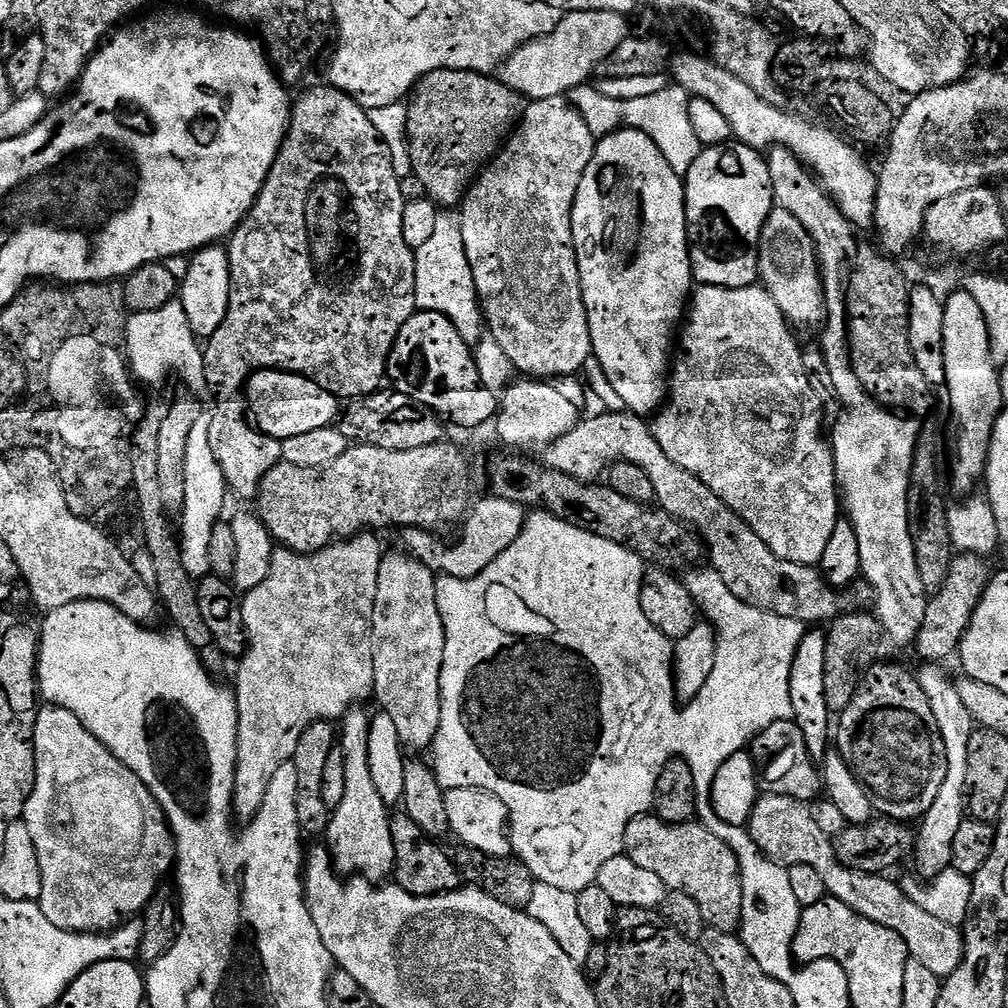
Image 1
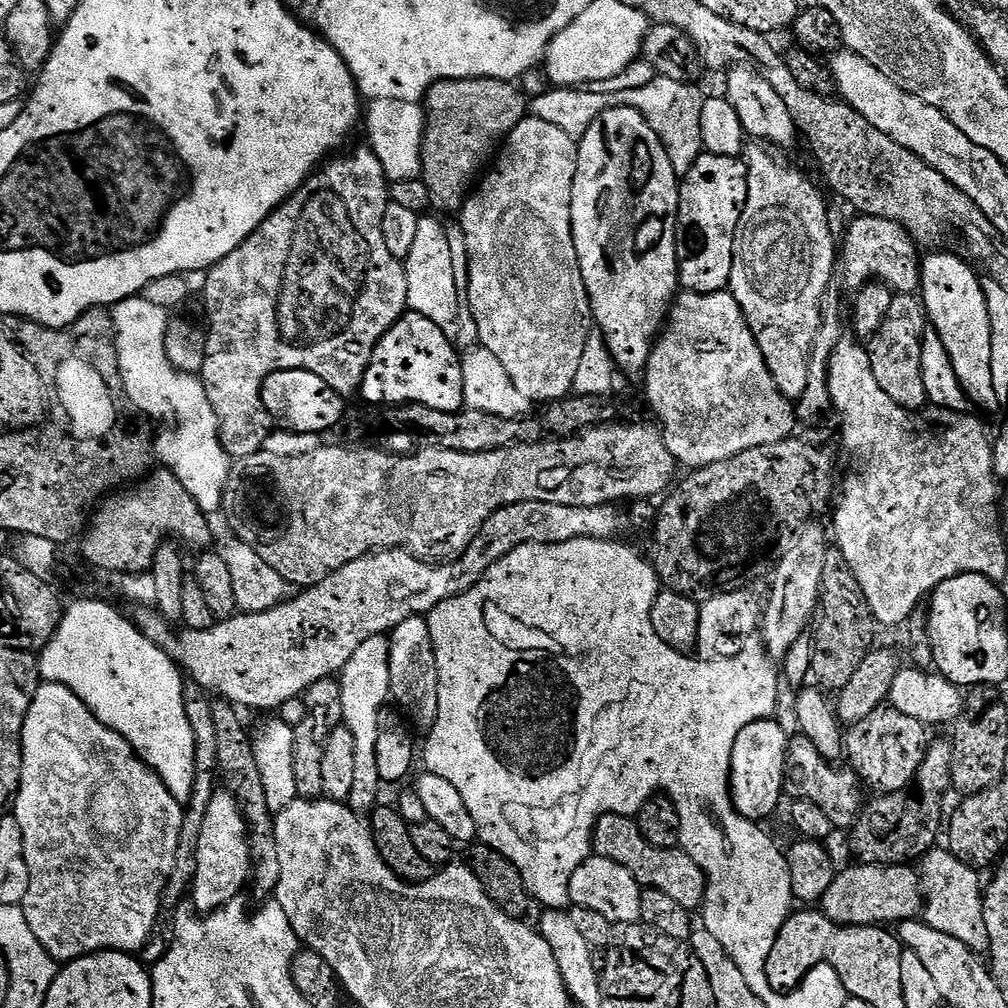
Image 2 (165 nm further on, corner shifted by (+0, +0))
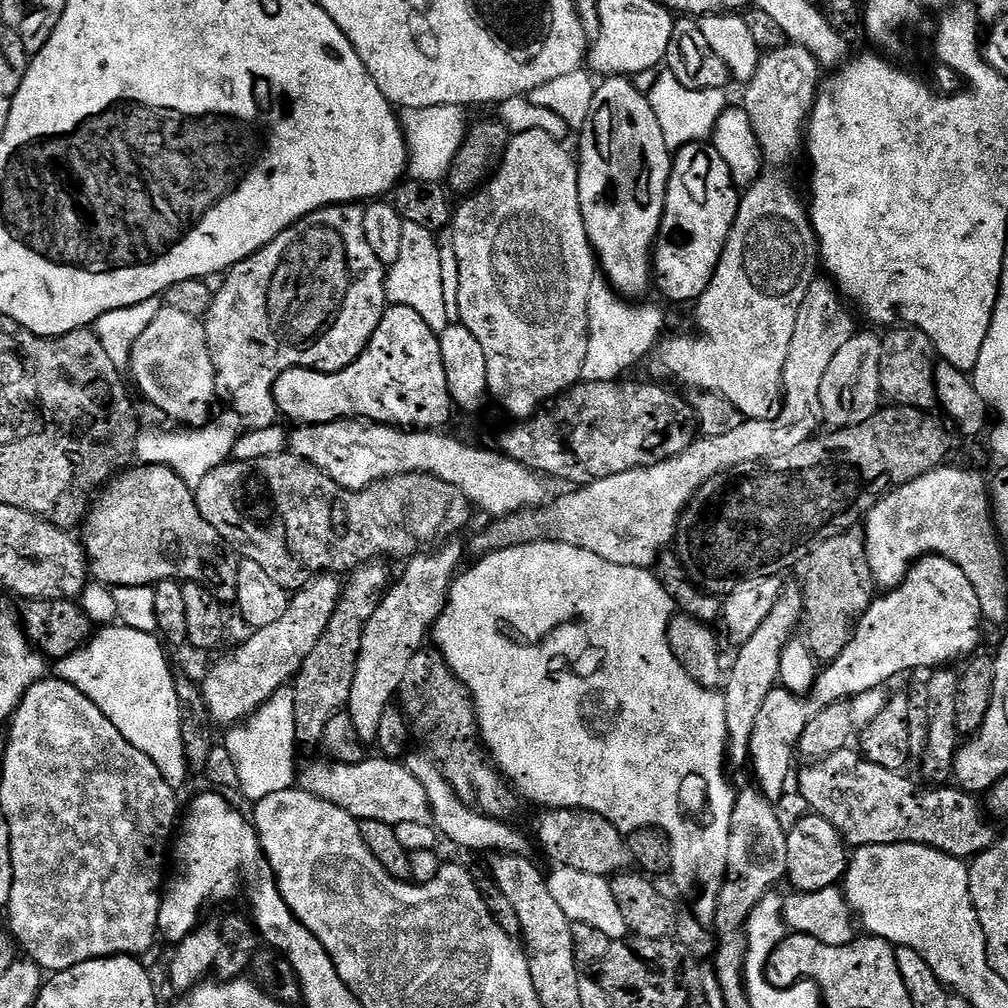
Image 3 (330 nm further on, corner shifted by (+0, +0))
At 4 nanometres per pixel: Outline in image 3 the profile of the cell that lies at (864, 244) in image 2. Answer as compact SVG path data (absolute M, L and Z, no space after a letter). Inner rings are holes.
M813 279L802 298L802 306L798 306L798 322L794 322L794 338L790 338L786 354L780 413L778 408L771 418L745 419L740 422L744 424L737 423L721 436L697 438L682 454L666 462L576 486L565 496L557 500L555 497L541 507L501 516L473 538L472 548L476 554L552 540L556 544L590 550L590 554L598 554L598 558L606 558L606 562L614 562L614 566L651 569L664 549L675 541L676 527L685 508L697 499L704 484L761 460L778 458L778 454L802 446L802 442L812 439L817 431L818 412L814 406L820 402L818 390L822 377L834 354L858 331L858 325L852 321L853 313L844 312L845 305L831 279L823 279Z

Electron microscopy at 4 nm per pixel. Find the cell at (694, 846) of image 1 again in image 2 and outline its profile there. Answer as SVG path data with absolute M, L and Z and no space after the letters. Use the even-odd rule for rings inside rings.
M618 814L599 817L592 836L592 847L595 855L610 858L610 862L618 862L618 866L626 866L626 870L630 870L630 874L634 874L634 878L644 888L662 890L662 894L674 898L674 902L679 902L690 910L699 909L703 905L708 879L698 866L695 855L680 848L650 846L650 842L642 838L640 828L633 817Z

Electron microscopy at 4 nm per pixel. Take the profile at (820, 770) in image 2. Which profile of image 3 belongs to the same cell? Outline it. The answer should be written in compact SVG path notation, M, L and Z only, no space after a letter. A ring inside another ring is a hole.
M851 747L838 750L838 754L830 754L821 760L805 763L803 766L805 768L800 772L798 784L802 798L806 798L809 809L815 815L826 818L826 822L830 822L830 826L834 826L834 830L838 830L844 837L845 845L853 849L875 844L921 844L967 861L983 854L998 839L998 832L988 825L989 817L981 801L979 804L976 801L979 799L973 793L965 792L959 786L924 786L928 788L920 789L914 781L904 777L903 771L886 770L886 766L870 762Z

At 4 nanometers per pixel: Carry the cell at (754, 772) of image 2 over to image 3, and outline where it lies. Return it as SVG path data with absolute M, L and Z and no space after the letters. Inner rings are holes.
M924 556L908 569L908 577L903 584L885 591L873 599L872 605L864 611L864 617L856 623L850 642L836 660L827 661L828 668L816 677L816 685L807 697L796 696L777 686L766 698L762 710L758 713L758 720L754 723L753 737L750 738L750 769L756 775L755 783L767 800L773 802L782 798L782 794L789 787L788 775L792 772L792 759L797 759L802 730L817 716L822 709L831 704L839 704L858 694L866 694L871 688L884 688L887 680L900 676L903 672L913 670L936 670L941 666L948 666L951 660L971 657L980 644L980 624L982 617L978 606L978 594L974 586L970 586L970 578L954 566L945 556Z

